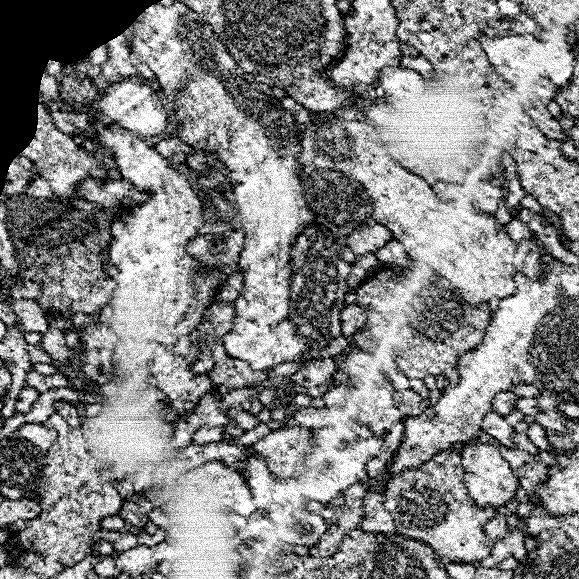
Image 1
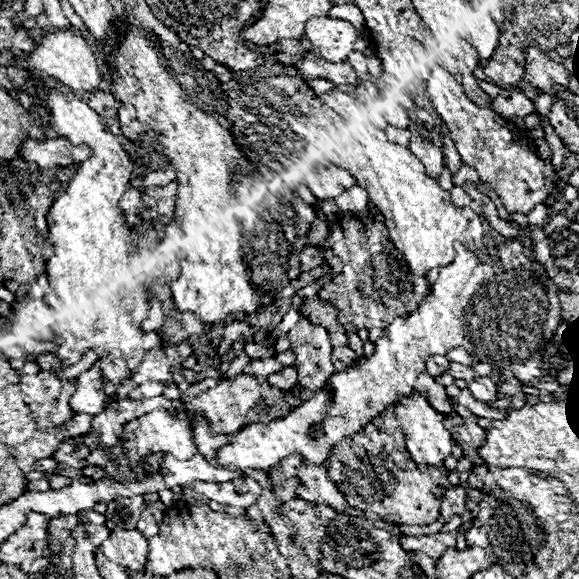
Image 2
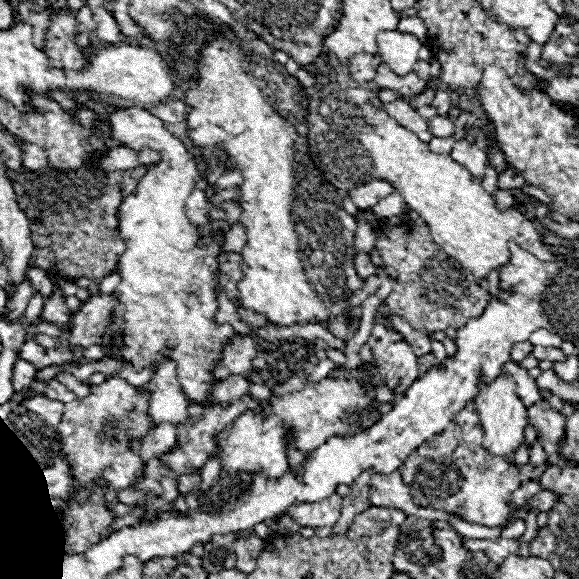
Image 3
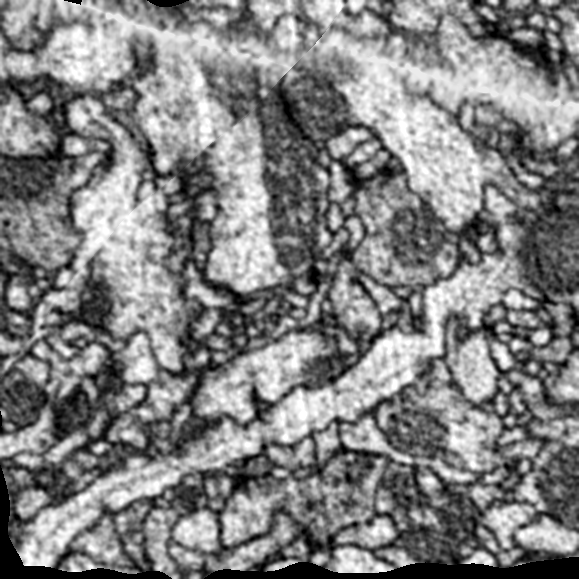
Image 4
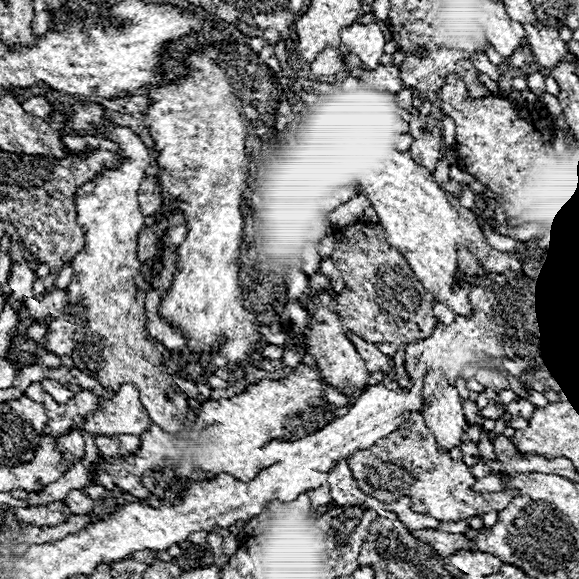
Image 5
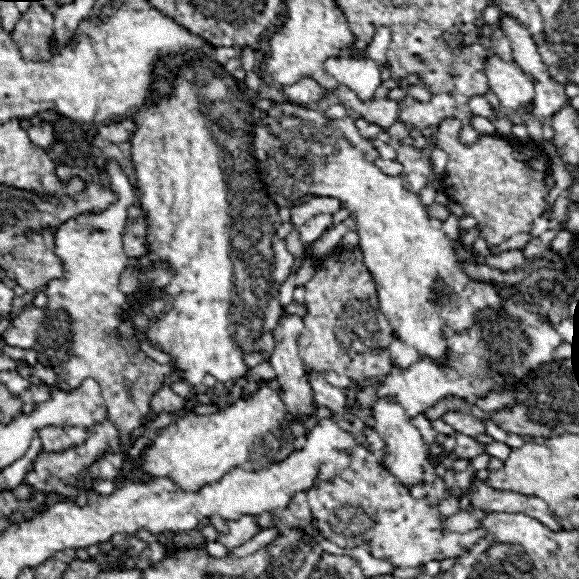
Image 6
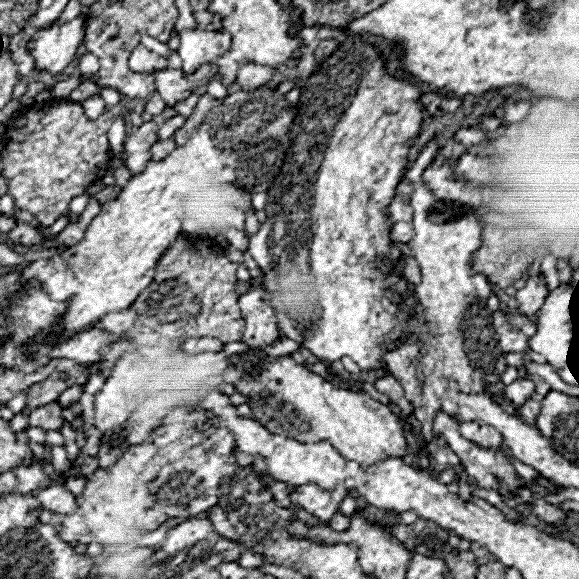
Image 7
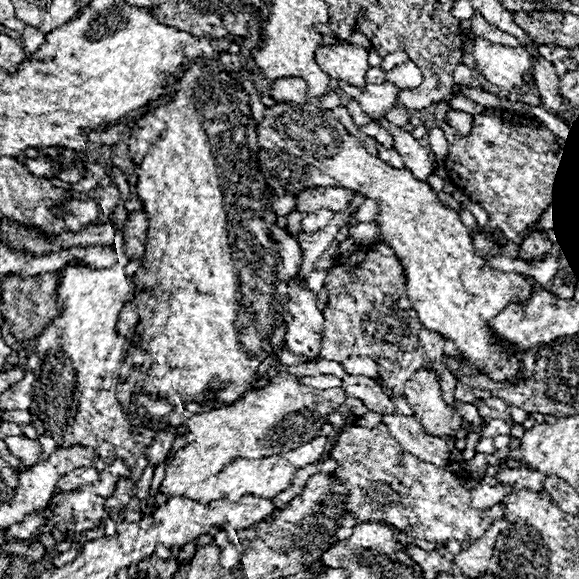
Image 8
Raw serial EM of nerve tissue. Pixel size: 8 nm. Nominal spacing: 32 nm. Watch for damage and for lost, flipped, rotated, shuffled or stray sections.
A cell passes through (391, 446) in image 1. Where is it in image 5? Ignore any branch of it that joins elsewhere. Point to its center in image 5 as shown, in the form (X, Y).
(337, 356)

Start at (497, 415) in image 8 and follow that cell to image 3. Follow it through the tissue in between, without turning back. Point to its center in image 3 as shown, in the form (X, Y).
(552, 354)

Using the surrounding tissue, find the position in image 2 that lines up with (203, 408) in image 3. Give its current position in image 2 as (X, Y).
(118, 404)

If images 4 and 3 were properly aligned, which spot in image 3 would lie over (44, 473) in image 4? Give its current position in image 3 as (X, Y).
(68, 517)

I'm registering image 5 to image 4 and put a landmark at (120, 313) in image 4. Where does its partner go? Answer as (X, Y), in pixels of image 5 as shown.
(109, 359)

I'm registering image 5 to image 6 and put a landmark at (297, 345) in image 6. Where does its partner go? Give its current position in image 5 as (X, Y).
(338, 317)

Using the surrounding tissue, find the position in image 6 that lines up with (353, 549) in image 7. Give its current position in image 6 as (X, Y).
(204, 574)

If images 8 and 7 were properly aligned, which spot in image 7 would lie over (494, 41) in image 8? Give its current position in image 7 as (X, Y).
(57, 28)

